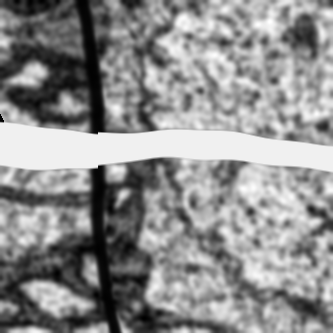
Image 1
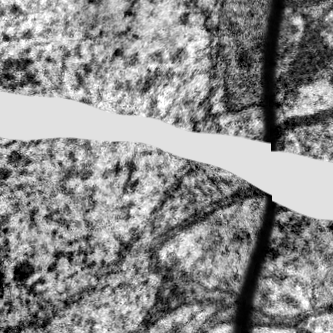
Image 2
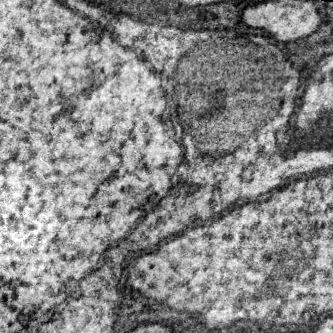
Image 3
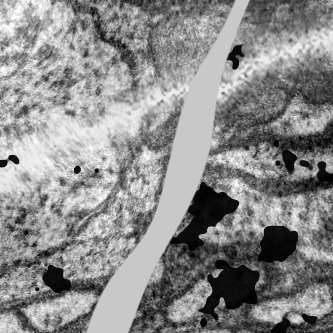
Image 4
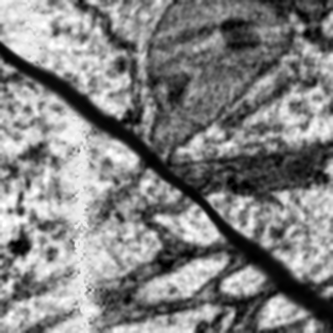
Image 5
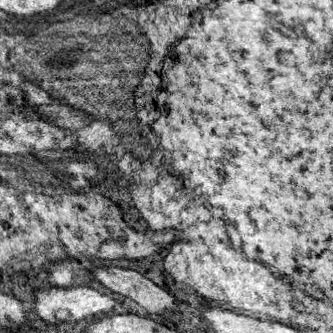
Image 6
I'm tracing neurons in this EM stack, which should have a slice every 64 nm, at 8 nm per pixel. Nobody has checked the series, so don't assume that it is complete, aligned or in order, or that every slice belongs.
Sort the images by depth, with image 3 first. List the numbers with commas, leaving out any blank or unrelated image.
3, 2, 5, 6, 4, 1

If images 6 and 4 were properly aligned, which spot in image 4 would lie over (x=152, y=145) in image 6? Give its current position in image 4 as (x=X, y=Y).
(x=153, y=134)

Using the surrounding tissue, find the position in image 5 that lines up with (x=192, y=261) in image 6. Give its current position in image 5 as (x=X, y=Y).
(x=139, y=242)

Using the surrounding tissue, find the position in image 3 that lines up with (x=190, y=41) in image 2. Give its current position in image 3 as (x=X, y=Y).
(x=146, y=104)

